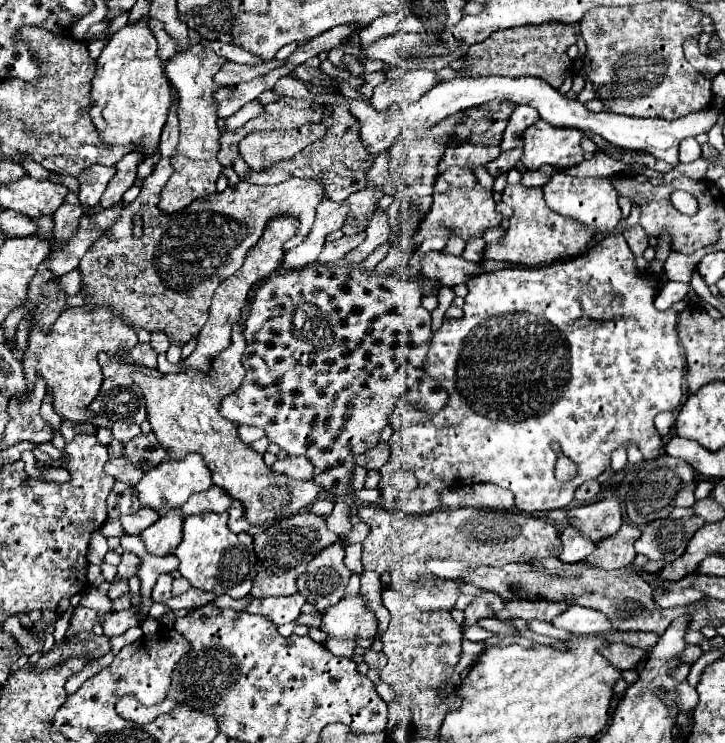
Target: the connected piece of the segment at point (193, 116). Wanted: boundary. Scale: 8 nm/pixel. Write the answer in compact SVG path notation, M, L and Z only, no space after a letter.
M203 44L189 46L187 50L175 54L165 64L165 74L171 80L171 84L177 90L177 116L179 116L179 146L173 154L173 176L169 178L169 184L165 184L161 192L159 208L163 212L177 212L189 206L197 198L205 198L209 194L215 194L215 182L223 170L223 166L217 162L219 152L219 128L217 128L217 102L213 94L219 90L219 84L213 80L215 74L221 70L221 66L227 60L217 56L215 52L207 52Z

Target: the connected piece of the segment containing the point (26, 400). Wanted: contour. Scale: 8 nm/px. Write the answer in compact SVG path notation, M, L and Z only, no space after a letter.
M37 376L31 388L27 388L23 394L19 394L19 402L9 402L7 412L11 414L11 420L5 428L5 444L13 446L21 440L29 440L35 444L51 442L53 430L43 422L39 414L41 400L45 396L45 378Z

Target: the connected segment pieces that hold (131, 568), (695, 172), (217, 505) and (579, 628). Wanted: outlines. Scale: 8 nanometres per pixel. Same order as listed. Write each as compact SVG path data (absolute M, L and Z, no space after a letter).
M123 552L123 554L121 554L121 564L117 566L117 570L119 570L119 576L117 576L117 578L125 578L125 580L127 580L129 576L133 576L139 562L141 562L141 560L139 560L133 552Z
M701 156L699 159L690 163L681 163L678 168L675 168L662 177L665 184L670 183L672 180L681 176L693 178L693 180L700 180L706 177L706 172L709 164L705 157Z
M211 486L201 494L193 494L193 498L189 498L181 506L181 512L183 516L201 514L201 512L227 512L231 504L233 504L233 498L229 498L229 494L223 488Z
M569 606L561 616L553 620L557 628L563 628L567 632L577 634L595 634L595 632L611 632L611 620L607 620L605 614L585 608L585 606Z

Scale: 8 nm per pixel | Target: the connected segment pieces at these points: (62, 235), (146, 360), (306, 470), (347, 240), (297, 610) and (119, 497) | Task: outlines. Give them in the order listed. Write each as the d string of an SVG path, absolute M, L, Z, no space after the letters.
M63 204L53 214L55 248L59 248L65 240L69 240L69 238L73 238L77 234L77 226L79 226L79 218L81 216L83 216L83 210L79 206L71 206L71 204Z
M137 344L135 348L131 348L129 354L123 354L125 362L135 362L135 364L143 364L147 368L157 368L157 352L153 350L153 346L147 344Z
M285 458L285 460L277 460L271 466L275 472L279 474L287 474L291 478L297 480L313 480L313 464L307 458Z
M361 230L361 232L353 234L353 236L343 236L343 238L335 240L335 242L327 242L323 252L319 254L317 262L319 264L337 264L337 262L341 262L349 250L357 248L365 240L365 234L367 232Z
M293 594L287 598L255 598L247 606L247 612L261 614L269 618L273 624L281 626L287 622L295 622L297 616L301 614L303 604L305 604L305 598L301 594Z
M115 482L113 492L107 498L109 518L119 518L119 514L133 514L141 508L139 494L127 482Z

